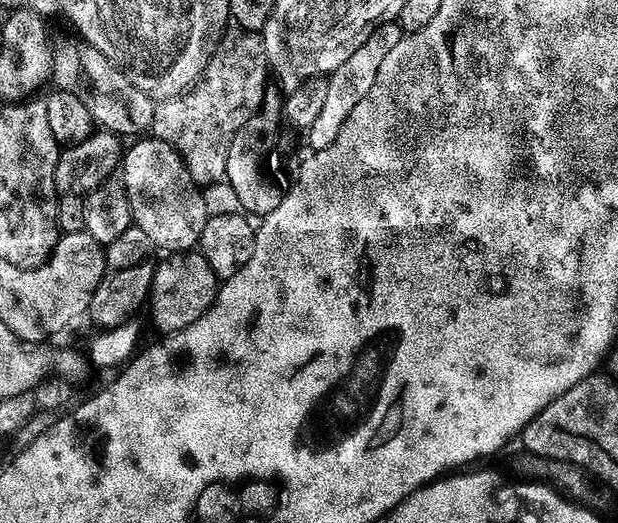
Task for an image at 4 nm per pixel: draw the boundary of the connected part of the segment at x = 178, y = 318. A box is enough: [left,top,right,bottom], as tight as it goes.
[148,250,220,336]

